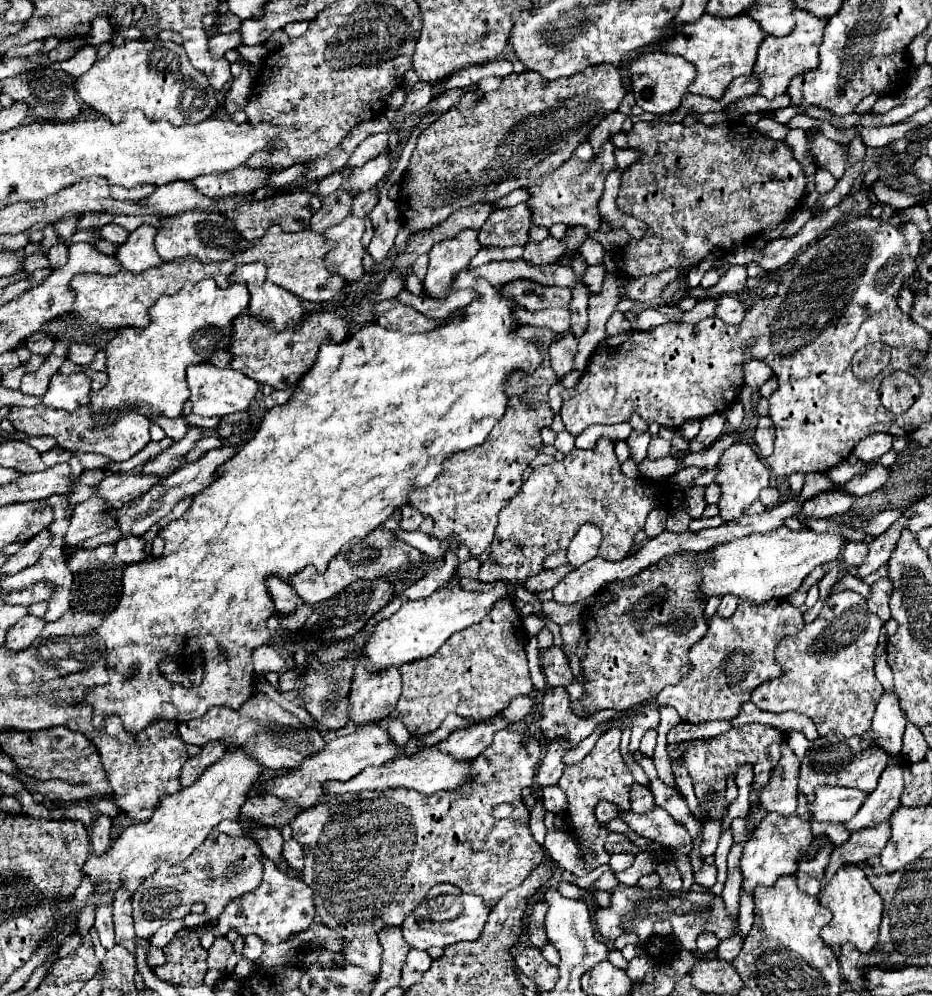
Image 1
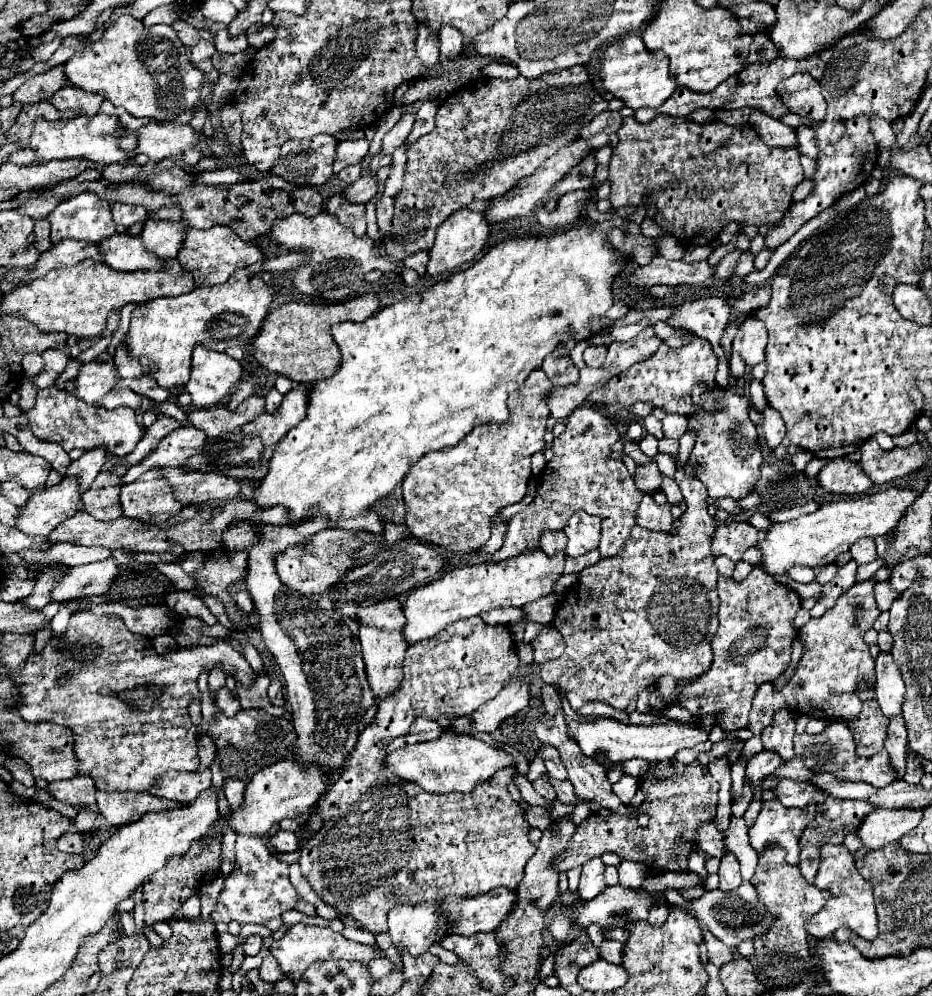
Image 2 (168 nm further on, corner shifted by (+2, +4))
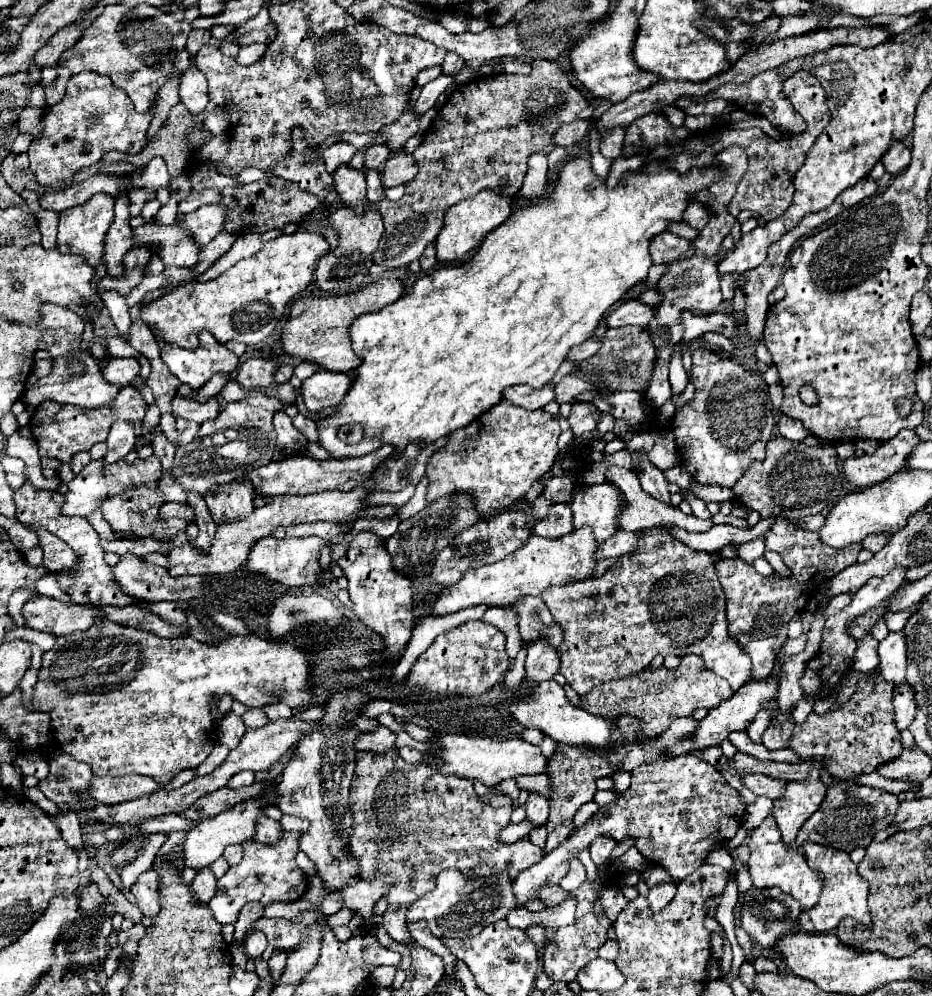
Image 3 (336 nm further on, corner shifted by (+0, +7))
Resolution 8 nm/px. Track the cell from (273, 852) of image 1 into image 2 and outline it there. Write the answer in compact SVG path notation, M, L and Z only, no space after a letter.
M228 777L228 779L226 779L226 783L224 783L224 793L226 793L226 799L228 799L228 803L230 803L230 809L238 809L238 805L242 805L244 787L246 787L246 783L240 781L240 779L234 779L234 777Z

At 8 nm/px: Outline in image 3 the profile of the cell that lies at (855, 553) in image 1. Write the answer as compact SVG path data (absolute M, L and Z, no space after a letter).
M874 534L874 536L868 536L868 538L864 538L864 542L862 542L862 548L864 550L868 550L868 552L872 552L872 554L876 554L886 542L890 540L890 536L886 536L886 534Z

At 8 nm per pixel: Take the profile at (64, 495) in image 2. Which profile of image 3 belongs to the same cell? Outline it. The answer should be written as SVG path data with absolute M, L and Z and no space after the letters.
M102 460L90 462L68 482L60 516L88 516L108 496L108 488L102 476Z

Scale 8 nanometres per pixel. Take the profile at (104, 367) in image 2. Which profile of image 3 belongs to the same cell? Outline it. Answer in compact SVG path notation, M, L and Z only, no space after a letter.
M106 358L102 368L102 378L116 386L128 386L130 380L138 374L140 364L134 358Z

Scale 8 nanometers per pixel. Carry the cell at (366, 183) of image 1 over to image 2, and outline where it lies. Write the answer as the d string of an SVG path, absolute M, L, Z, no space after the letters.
M406 111L400 121L392 127L390 133L386 133L384 141L382 141L382 155L390 155L396 147L400 147L406 137L410 135L412 127L414 127L414 121L416 121L416 113L414 111Z

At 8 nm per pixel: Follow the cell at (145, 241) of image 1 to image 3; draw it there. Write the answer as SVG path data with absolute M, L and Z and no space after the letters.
M208 204L208 206L200 206L190 214L184 214L174 224L182 230L188 230L192 234L192 240L196 240L198 246L206 246L222 230L224 218L226 218L224 206Z

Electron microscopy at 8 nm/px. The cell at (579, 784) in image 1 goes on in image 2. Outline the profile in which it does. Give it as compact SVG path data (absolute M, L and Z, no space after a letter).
M540 745L538 755L544 759L544 765L546 765L546 771L548 771L550 777L566 779L566 769L562 765L562 759L560 759L558 751L552 745Z

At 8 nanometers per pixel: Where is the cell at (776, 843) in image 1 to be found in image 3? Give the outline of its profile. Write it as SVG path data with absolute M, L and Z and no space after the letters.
M820 778L804 782L788 781L784 798L776 800L772 808L772 816L776 818L786 846L794 846L798 830L818 810L826 790L828 788L820 782Z

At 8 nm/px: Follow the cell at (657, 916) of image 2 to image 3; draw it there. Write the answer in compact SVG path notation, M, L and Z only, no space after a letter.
M658 884L658 886L650 888L650 894L648 894L650 910L652 912L662 910L666 904L670 904L674 894L676 894L676 886L674 884Z

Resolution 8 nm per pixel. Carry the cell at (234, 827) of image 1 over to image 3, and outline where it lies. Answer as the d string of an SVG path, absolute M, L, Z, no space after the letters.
M298 852L296 856L296 863L300 868L300 870L302 870L306 876L311 876L313 874L316 874L315 865L308 858L308 856L306 856L304 852Z

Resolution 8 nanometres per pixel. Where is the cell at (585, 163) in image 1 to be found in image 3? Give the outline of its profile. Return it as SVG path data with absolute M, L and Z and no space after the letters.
M670 232L658 234L650 242L650 258L652 258L654 264L672 262L680 254L684 254L686 250L688 250L688 240L686 238L678 238L678 236L670 234Z

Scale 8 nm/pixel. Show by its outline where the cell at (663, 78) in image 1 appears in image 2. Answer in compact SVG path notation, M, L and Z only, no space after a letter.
M628 33L624 35L624 39L606 45L600 51L598 69L600 79L604 81L604 89L634 111L640 107L662 105L662 101L666 101L676 89L676 81L668 73L666 57L662 57L662 53L650 53L648 49L644 49L642 37L638 33Z

